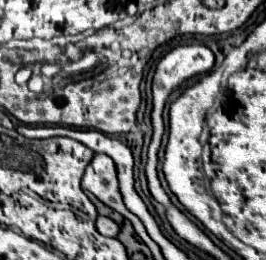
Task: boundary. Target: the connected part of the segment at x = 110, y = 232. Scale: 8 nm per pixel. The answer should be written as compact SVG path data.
M100 216L100 218L96 220L96 228L98 228L100 234L104 234L104 236L118 236L118 232L120 232L120 226L118 226L112 218L108 218L108 216Z

